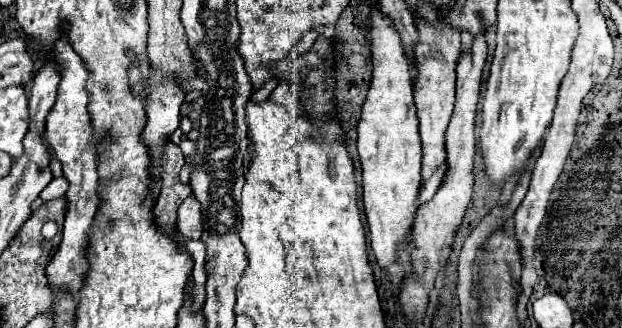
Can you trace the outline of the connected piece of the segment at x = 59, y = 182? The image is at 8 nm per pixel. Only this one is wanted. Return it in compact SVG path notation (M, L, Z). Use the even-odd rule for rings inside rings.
M61 176L61 178L53 178L53 182L39 196L47 202L53 198L63 198L65 190L67 190L67 180L63 180L63 176Z

